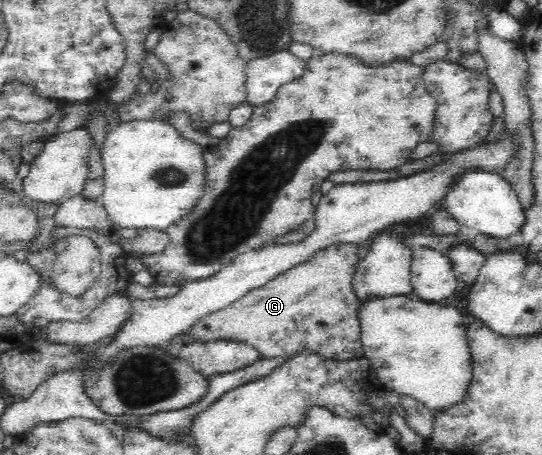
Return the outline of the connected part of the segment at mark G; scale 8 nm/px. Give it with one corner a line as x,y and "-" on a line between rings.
337,244
318,249
308,260
287,268
262,286
251,288
231,305
201,317
198,323
184,332
185,338
191,344
220,340
247,343
260,354
257,361
265,357
285,362
306,352
313,352
324,361
361,359
364,357
362,327
358,315
361,306
351,287
352,275
361,255
361,245
355,244

